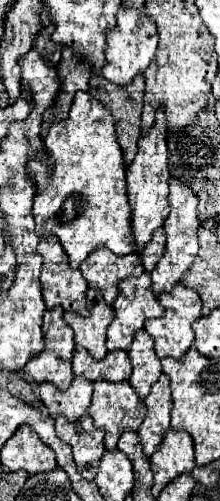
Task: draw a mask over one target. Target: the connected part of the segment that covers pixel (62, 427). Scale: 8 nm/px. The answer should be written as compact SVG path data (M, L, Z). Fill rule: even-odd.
M64 416L56 418L58 438L72 446L78 472L92 480L98 472L98 462L104 454L104 434L94 428L90 416L80 416L76 422L68 422Z

